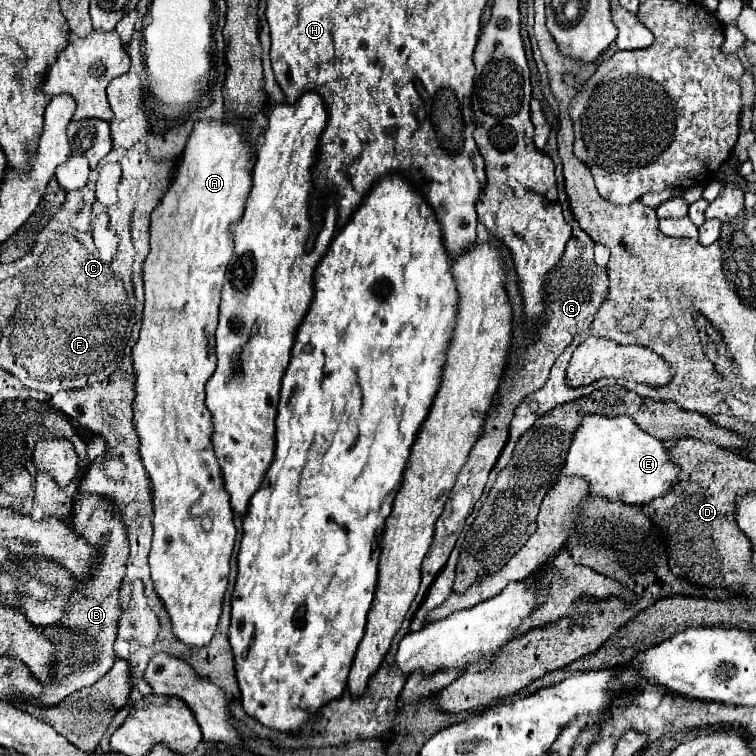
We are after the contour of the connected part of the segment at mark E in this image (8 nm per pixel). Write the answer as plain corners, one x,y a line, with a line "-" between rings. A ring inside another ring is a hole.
585,416
577,430
573,432
573,440
569,446
569,454
563,466
563,472
569,476
583,476
589,482
591,496
603,496
609,500
621,500
625,504
647,504
655,498
665,496
679,482
679,466
671,462
669,448
665,442
643,432
631,416

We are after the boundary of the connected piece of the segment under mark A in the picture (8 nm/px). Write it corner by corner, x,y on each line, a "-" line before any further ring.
195,122
195,128
189,136
189,142
183,150
181,156
181,164
177,168
177,176
169,188
169,192
161,198
161,204
153,210
151,214
151,252
147,254
145,262
143,262
143,286
145,286
145,310
143,310
143,324
141,324
141,334
139,340
133,348
133,370
135,370
135,402
133,402
133,410
135,410
135,430
139,436
139,454
143,460
143,466
151,478
151,486
153,486
153,544
151,544
151,552
149,552
149,566
151,566
151,578
153,578
153,588
155,594
161,598
169,618
171,618
171,626
173,626
173,634
177,640
181,640
183,644
187,644
189,648
203,648
211,642
213,632
217,628
219,622
219,614
221,614
221,604
223,604
223,594
227,588
227,576
229,576
229,560
233,554
233,544
235,544
235,524
233,524
233,510
229,506
229,494
223,488
223,476
219,470
219,462
215,458
213,452
213,444
211,444
211,436
213,436
213,416
205,406
205,384
209,382
209,378
215,372
215,330
217,330
217,318
219,318
219,302
221,302
221,288
225,282
225,272
227,266
233,258
233,234
231,226
235,222
241,220
243,210
245,210
245,202
251,190
251,172
249,172
249,142
245,140
245,134
241,132
239,126
233,124
217,124
217,122

